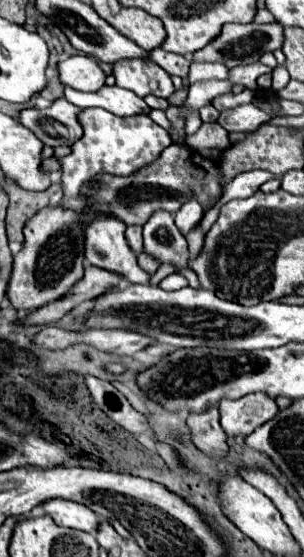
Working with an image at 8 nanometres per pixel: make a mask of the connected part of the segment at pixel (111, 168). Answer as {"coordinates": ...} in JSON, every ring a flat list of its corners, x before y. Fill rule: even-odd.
{"coordinates":[[87,108,79,114,79,122,83,126,83,138,73,144,73,152,61,158,61,184,63,184,63,204,65,208,73,208,77,214,87,214,85,198,79,196,79,190,85,182,89,182,97,174,119,174,129,176,149,162,157,160,157,156,171,144,169,134,157,126,149,116,131,116,119,118,107,110]]}

